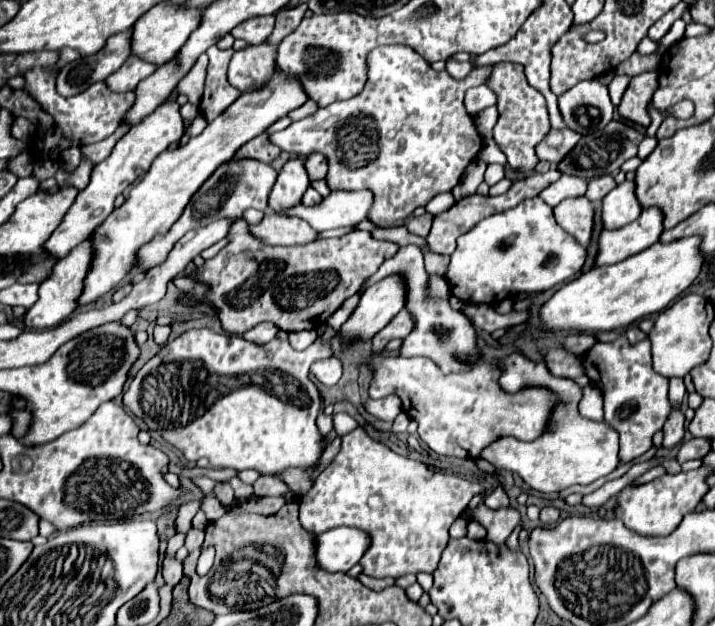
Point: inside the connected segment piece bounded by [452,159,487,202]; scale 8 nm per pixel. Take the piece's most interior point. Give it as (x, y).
(474, 175)

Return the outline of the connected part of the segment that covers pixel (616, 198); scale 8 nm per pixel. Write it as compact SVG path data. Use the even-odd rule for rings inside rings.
M622 182L618 184L602 202L602 222L604 228L616 230L634 222L642 212L642 206L636 198L636 184Z

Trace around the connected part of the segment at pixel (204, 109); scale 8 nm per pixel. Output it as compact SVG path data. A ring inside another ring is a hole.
M212 46L208 48L206 54L210 56L210 62L206 68L206 84L204 84L204 96L200 102L200 112L208 122L212 122L240 96L240 90L230 86L226 78L228 62L234 50L232 48L220 50L218 46Z

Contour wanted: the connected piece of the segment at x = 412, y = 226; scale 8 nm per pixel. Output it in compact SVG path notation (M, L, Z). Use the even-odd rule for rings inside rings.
M424 214L424 216L420 216L420 218L410 218L406 228L408 228L410 234L416 234L416 236L426 238L430 226L432 226L432 216L430 216L430 214Z

